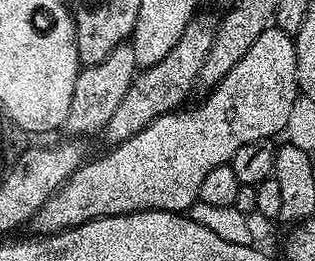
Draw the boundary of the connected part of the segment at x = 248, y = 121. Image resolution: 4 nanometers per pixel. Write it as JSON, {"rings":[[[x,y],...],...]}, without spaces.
{"rings":[[[278,28],[261,32],[257,36],[257,44],[237,60],[235,67],[206,95],[200,106],[192,110],[180,108],[163,114],[153,124],[141,128],[137,136],[125,140],[119,146],[110,147],[100,158],[84,161],[78,166],[41,204],[41,208],[31,219],[29,226],[36,235],[46,236],[60,234],[62,230],[72,230],[75,226],[85,224],[89,220],[108,218],[118,214],[135,214],[138,210],[173,210],[176,212],[190,211],[193,203],[199,201],[201,180],[205,180],[205,172],[218,166],[226,166],[231,161],[233,152],[244,144],[253,144],[253,140],[262,138],[274,139],[282,135],[286,128],[289,112],[292,111],[294,100],[299,94],[297,80],[297,56],[295,55],[295,39],[292,35]]]}

